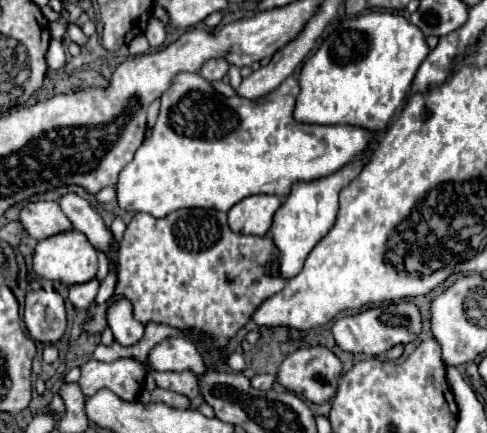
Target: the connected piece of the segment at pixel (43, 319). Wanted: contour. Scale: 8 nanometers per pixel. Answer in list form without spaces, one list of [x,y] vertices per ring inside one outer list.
[[[43,288],[29,292],[23,320],[33,340],[53,344],[63,336],[67,326],[65,300],[57,292],[47,292]]]

